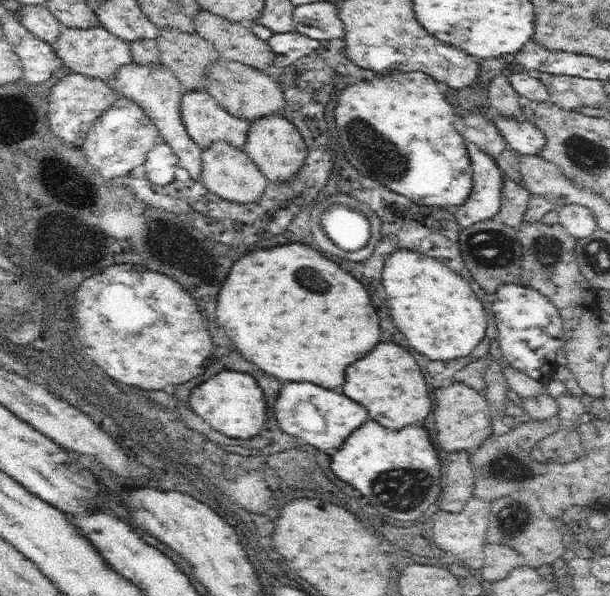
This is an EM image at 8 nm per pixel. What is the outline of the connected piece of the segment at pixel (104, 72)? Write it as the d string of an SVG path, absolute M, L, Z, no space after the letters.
M62 24L56 35L56 53L61 57L62 63L73 72L83 75L101 78L110 81L114 69L122 63L131 59L128 41L113 35L101 24L91 24L87 27L75 27Z

